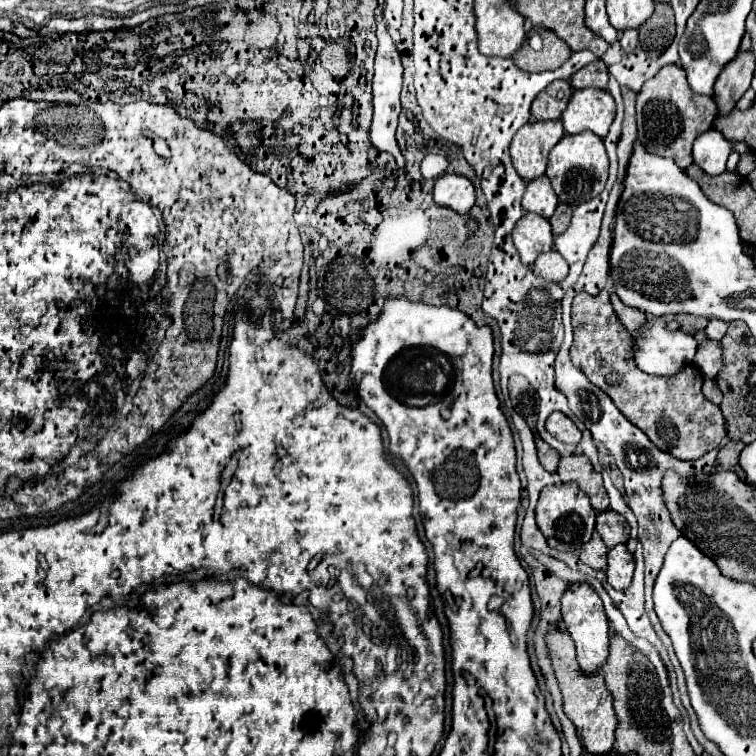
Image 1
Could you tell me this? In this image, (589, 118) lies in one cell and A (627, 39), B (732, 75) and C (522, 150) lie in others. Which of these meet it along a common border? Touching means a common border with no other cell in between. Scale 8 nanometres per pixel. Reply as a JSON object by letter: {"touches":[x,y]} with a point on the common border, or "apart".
{"A":"apart","B":"apart","C":{"touches":[562,125]}}

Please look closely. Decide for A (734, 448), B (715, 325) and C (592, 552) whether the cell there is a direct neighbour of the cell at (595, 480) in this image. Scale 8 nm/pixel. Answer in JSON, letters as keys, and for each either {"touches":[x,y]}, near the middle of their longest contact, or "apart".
{"A":"apart","B":"apart","C":"apart"}

